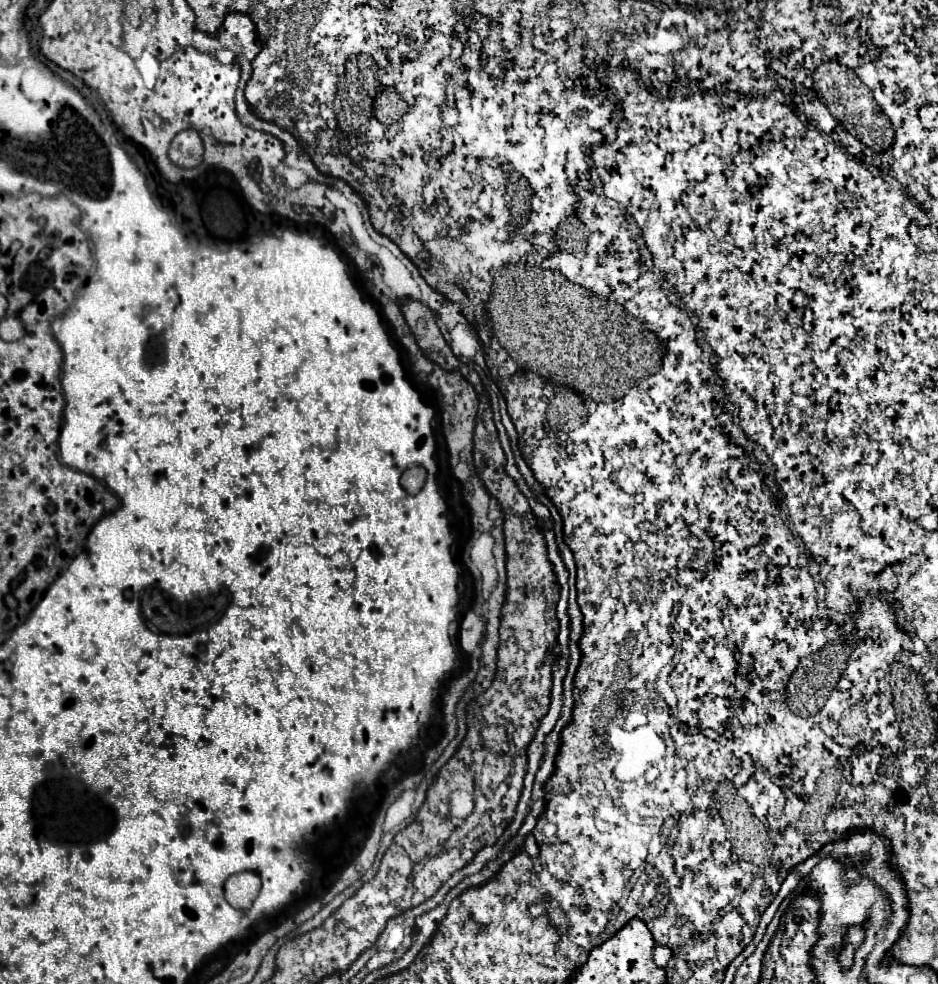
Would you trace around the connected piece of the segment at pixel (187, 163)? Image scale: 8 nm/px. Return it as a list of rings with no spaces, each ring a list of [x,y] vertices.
[[[180,131],[170,145],[170,159],[180,167],[196,167],[202,161],[204,145],[196,131]]]

